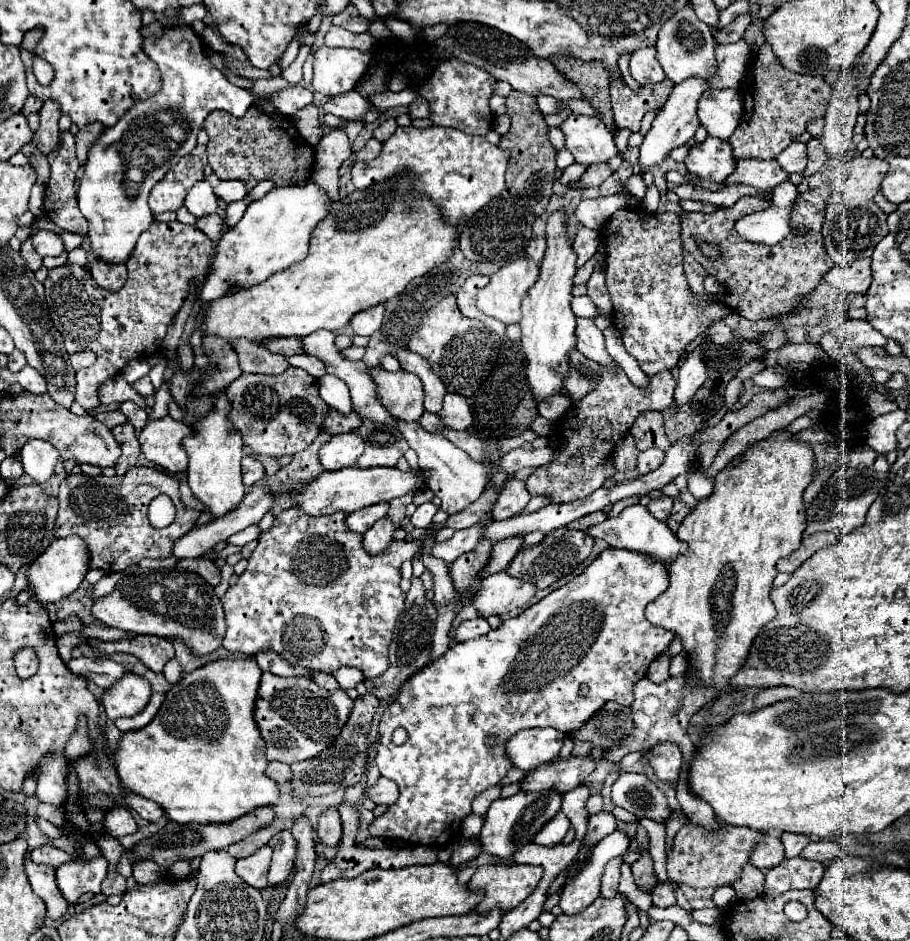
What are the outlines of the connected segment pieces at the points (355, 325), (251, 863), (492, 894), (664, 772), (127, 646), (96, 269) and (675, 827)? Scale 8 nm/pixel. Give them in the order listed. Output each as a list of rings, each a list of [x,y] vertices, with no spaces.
[[[384,303],[378,307],[370,307],[370,311],[360,311],[358,315],[354,315],[350,325],[356,335],[372,335],[374,331],[380,329],[382,319],[384,319]]]
[[[264,845],[254,855],[238,859],[236,861],[236,873],[248,885],[252,885],[256,889],[264,889],[264,887],[268,887],[266,873],[268,873],[268,867],[270,867],[270,859],[272,859],[272,847]]]
[[[488,865],[476,869],[474,877],[468,883],[470,891],[482,891],[482,901],[474,907],[478,913],[486,913],[492,909],[500,909],[502,913],[512,911],[522,903],[538,885],[542,877],[540,867],[532,865]]]
[[[658,743],[652,749],[650,765],[656,771],[656,777],[660,781],[666,781],[670,785],[678,783],[680,775],[680,765],[682,765],[682,753],[676,743]]]
[[[136,635],[132,639],[118,639],[118,641],[100,641],[100,639],[86,639],[90,647],[100,649],[102,653],[130,653],[138,657],[148,669],[154,673],[162,673],[164,663],[174,657],[174,645],[162,637],[150,635]]]
[[[94,261],[90,265],[90,273],[98,287],[106,291],[120,291],[126,283],[126,265],[108,265],[102,261]]]
[[[673,812],[670,819],[666,823],[666,854],[672,850],[673,839],[680,828],[685,825],[687,819],[684,815]]]

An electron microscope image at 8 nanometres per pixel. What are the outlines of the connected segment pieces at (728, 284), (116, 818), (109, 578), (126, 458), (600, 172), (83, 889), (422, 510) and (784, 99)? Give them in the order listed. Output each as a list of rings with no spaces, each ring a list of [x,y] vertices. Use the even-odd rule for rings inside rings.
[[[822,185],[814,191],[802,193],[794,201],[794,211],[790,217],[792,233],[778,245],[754,245],[740,239],[734,231],[734,223],[742,217],[765,209],[770,205],[768,200],[758,197],[742,197],[728,209],[718,209],[714,213],[684,213],[682,215],[682,247],[694,255],[694,259],[718,279],[720,291],[716,293],[718,303],[732,309],[740,309],[746,319],[770,319],[774,315],[790,313],[800,295],[810,293],[818,287],[824,273],[830,271],[832,259],[826,255],[822,243],[822,221],[826,197],[832,193],[828,185]],[[806,227],[808,233],[796,233],[796,229]],[[696,239],[702,239],[718,247],[720,257],[706,257]]]
[[[126,807],[110,809],[110,813],[104,817],[104,827],[108,835],[112,835],[114,839],[138,831],[138,823],[134,821],[132,813]]]
[[[106,573],[106,575],[94,585],[94,595],[92,595],[92,599],[98,599],[98,597],[102,597],[102,595],[108,595],[108,593],[114,589],[114,585],[116,585],[116,581],[118,581],[120,577],[122,577],[120,573]]]
[[[124,423],[124,425],[114,427],[112,433],[114,433],[114,439],[118,441],[118,445],[122,449],[122,455],[120,455],[118,463],[116,463],[116,475],[122,475],[130,467],[138,465],[140,443],[138,443],[136,431],[134,431],[134,427],[130,427],[130,423]]]
[[[598,163],[598,165],[590,165],[590,167],[586,169],[586,173],[580,177],[578,183],[580,183],[582,189],[598,187],[598,185],[602,185],[602,181],[606,181],[610,175],[612,175],[610,167],[608,167],[606,163]]]
[[[96,857],[92,861],[76,861],[64,863],[56,871],[56,881],[62,895],[68,903],[76,903],[84,893],[100,893],[100,883],[106,877],[106,859]]]
[[[424,503],[424,505],[416,507],[416,511],[414,511],[410,523],[412,523],[414,527],[422,527],[422,529],[426,529],[426,527],[432,525],[432,519],[434,519],[434,515],[438,513],[438,509],[440,509],[440,507],[434,505],[434,503]]]
[[[764,41],[764,45],[754,57],[754,63],[742,87],[742,119],[732,137],[728,139],[734,159],[774,159],[790,145],[790,141],[794,141],[806,131],[808,121],[826,115],[830,91],[832,87],[824,81],[824,77],[786,71],[786,67],[778,63],[778,57],[774,55],[772,47]]]

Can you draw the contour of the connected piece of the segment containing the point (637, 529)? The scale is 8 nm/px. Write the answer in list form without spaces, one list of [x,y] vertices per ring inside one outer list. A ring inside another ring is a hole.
[[[632,505],[626,507],[620,515],[616,517],[608,517],[604,523],[600,525],[592,525],[588,529],[584,529],[584,533],[588,533],[594,539],[604,539],[610,547],[614,549],[628,549],[628,551],[636,551],[636,553],[644,553],[648,555],[652,561],[658,561],[662,565],[670,565],[678,555],[686,553],[686,543],[682,543],[672,529],[666,525],[666,521],[658,521],[652,513],[648,513],[646,507],[642,505]]]

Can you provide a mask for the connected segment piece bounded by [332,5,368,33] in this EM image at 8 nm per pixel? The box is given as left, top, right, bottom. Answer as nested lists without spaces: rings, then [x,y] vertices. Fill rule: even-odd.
[[[350,5],[346,7],[346,11],[334,15],[334,17],[332,17],[332,23],[338,25],[338,27],[348,29],[348,31],[352,31],[352,33],[364,33],[364,31],[368,29],[366,19],[362,19],[362,17],[358,15],[358,11],[356,11],[354,7],[350,7]]]

